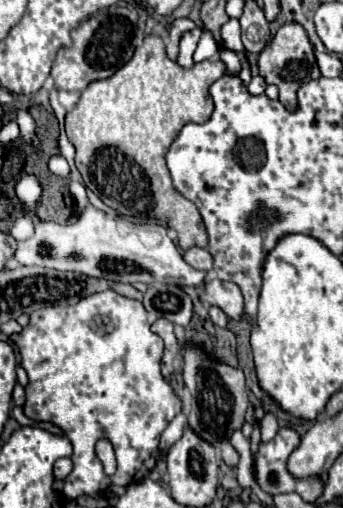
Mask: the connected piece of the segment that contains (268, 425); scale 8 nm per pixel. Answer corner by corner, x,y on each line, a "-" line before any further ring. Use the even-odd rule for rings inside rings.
272,412
264,414
264,418
260,420
260,426
262,426
262,440
264,442
272,440
276,436
276,432
278,432
278,420
276,420
276,416

